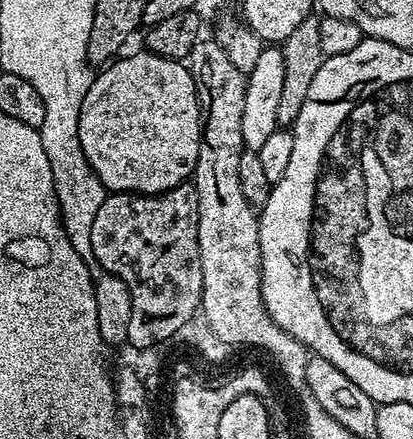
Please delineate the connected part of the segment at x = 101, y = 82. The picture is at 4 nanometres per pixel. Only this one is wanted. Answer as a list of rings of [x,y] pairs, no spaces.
[[[145,49],[139,51],[139,55],[115,58],[95,74],[80,109],[80,145],[88,165],[92,165],[107,192],[162,195],[193,176],[202,144],[202,109],[198,106],[194,78],[185,62],[151,55]]]

